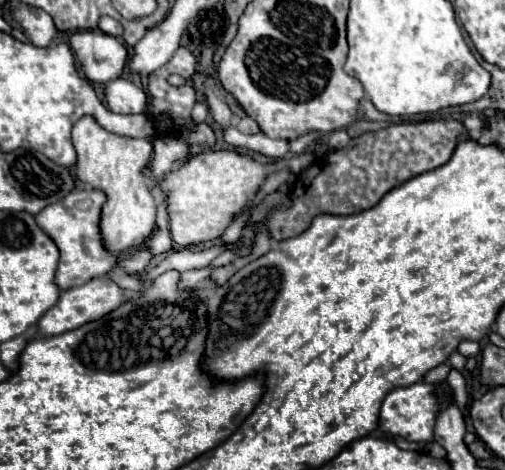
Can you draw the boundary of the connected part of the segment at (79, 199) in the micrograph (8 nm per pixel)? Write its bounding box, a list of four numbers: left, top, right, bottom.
[35,189,149,289]

